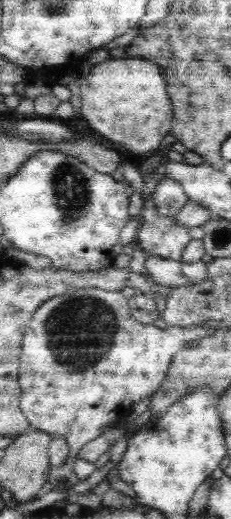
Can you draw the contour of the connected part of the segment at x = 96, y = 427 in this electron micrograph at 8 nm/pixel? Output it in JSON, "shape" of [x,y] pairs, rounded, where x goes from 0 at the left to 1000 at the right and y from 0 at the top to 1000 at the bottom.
{"shape":[[[364,555],[355,559],[320,559],[286,563],[268,570],[234,570],[225,578],[199,578],[147,599],[147,609],[130,620],[113,624],[113,640],[100,642],[95,651],[95,680],[82,688],[82,721],[78,734],[87,734],[87,750],[95,759],[87,763],[87,786],[104,802],[121,807],[121,829],[177,829],[203,832],[229,844],[273,844],[299,855],[299,890],[260,898],[255,902],[216,902],[199,929],[225,934],[225,944],[294,944],[307,942],[342,925],[316,913],[312,890],[338,884],[338,871],[355,867],[364,855],[381,855],[390,848],[424,844],[433,836],[450,836],[476,825],[476,817],[519,817],[550,809],[567,798],[567,788],[580,778],[619,767],[649,765],[684,748],[693,748],[719,721],[732,713],[732,703],[745,699],[753,686],[784,678],[788,669],[805,669],[831,657],[909,644],[913,636],[896,624],[866,624],[866,628],[823,628],[823,632],[779,632],[736,628],[727,634],[693,634],[658,624],[623,624],[597,620],[571,607],[558,595],[558,578],[545,576],[519,561],[450,561],[433,555]]]}

